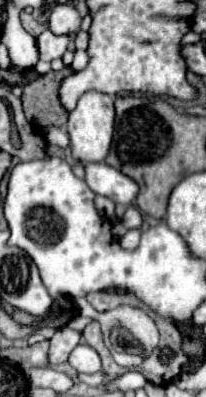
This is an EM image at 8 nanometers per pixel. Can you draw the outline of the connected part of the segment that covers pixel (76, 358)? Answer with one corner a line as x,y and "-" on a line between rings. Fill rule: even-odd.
77,345
69,355
69,365
79,373
95,373
101,371
99,353
89,345

